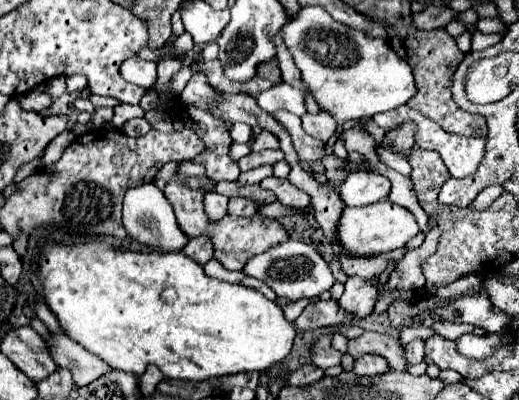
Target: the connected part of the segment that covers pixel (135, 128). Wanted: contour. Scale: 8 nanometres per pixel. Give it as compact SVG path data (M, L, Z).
M144 117L128 120L128 122L124 122L124 124L122 124L122 128L120 128L120 132L122 132L122 134L126 134L126 136L132 138L144 136L150 130L151 126Z

